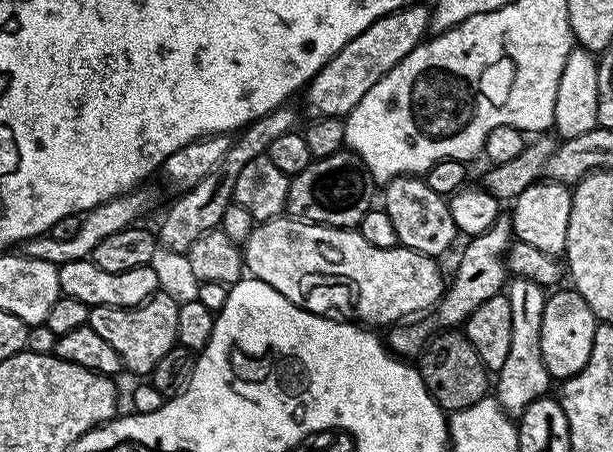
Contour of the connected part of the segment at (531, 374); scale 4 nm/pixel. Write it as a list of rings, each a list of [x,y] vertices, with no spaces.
[[[514,277],[508,283],[507,293],[511,304],[511,349],[507,351],[507,361],[495,374],[495,397],[501,409],[510,416],[520,416],[535,400],[550,393],[551,379],[547,364],[543,364],[543,308],[547,297],[546,287],[535,280]]]

